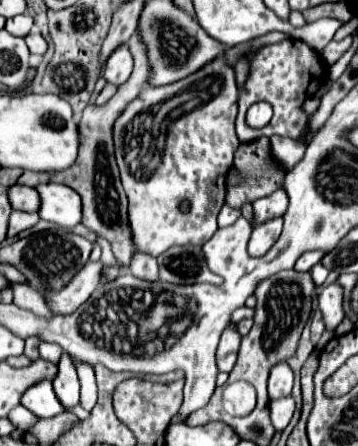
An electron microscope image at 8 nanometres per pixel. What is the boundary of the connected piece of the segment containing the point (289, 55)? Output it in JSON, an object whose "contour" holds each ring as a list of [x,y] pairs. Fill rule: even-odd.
{"contour":[[[285,38],[277,44],[263,46],[249,58],[249,78],[243,86],[243,92],[239,92],[238,113],[235,120],[235,130],[241,144],[255,142],[261,136],[289,136],[289,138],[299,138],[305,124],[307,124],[307,114],[301,110],[301,104],[305,98],[313,96],[319,86],[327,82],[327,66],[323,60],[317,56],[315,50],[311,50],[305,42]],[[265,100],[273,106],[273,118],[271,122],[261,128],[249,128],[245,122],[245,112],[249,110],[251,104]]]}

